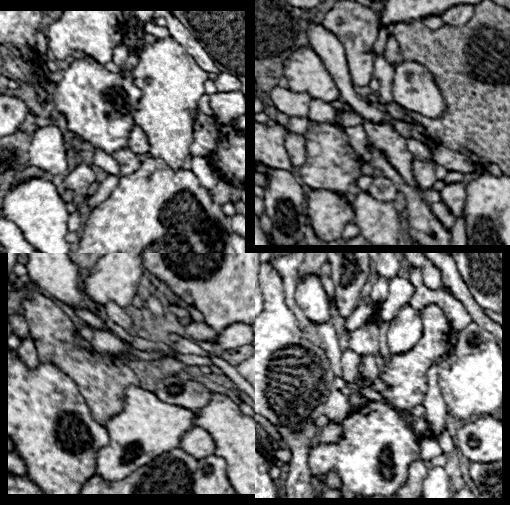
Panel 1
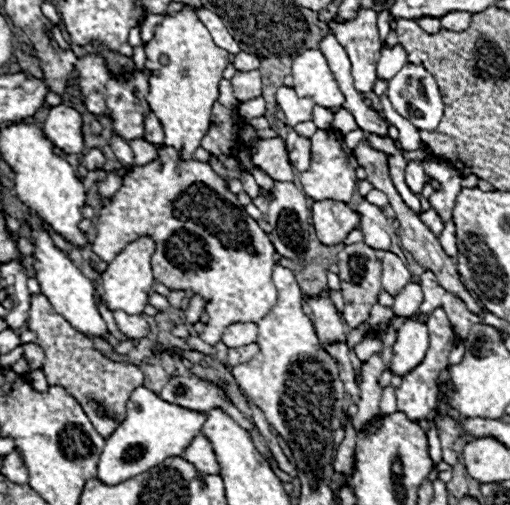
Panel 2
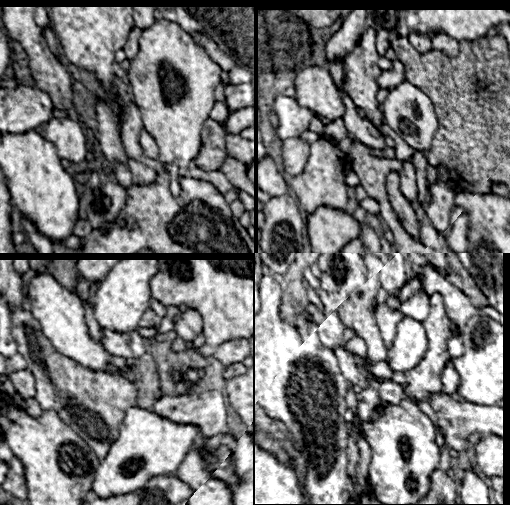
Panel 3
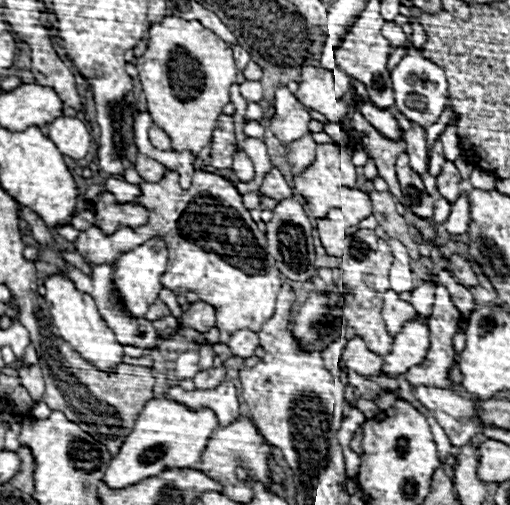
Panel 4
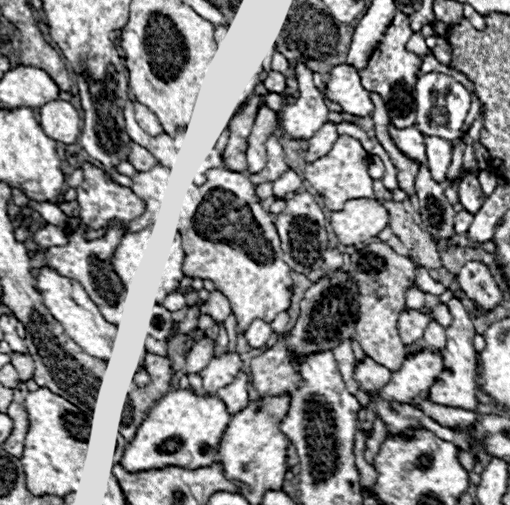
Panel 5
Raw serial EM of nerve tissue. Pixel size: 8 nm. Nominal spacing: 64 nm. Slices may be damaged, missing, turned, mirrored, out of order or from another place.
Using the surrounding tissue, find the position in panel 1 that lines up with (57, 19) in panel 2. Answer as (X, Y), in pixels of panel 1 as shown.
(43, 36)

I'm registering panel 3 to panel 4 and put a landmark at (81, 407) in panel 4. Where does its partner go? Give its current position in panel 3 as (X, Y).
(73, 413)

